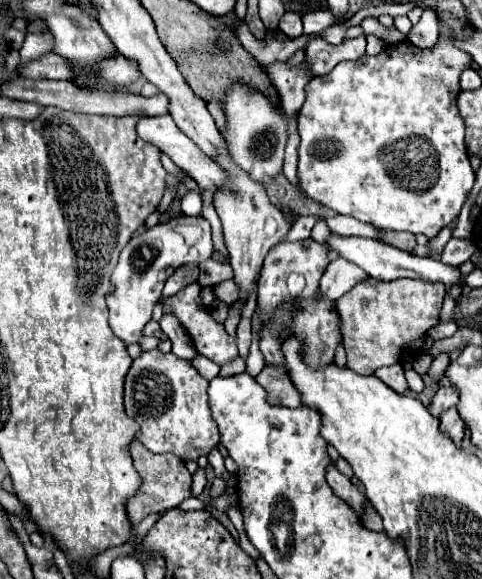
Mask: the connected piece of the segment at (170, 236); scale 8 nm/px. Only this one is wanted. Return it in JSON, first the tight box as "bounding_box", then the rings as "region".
{"bounding_box":[108,217,212,343],"region":[[[176,217],[166,223],[158,223],[152,229],[132,237],[122,249],[118,265],[110,277],[114,291],[108,293],[110,327],[126,343],[138,343],[144,337],[144,325],[152,319],[152,309],[162,297],[166,279],[186,263],[202,263],[212,255],[210,223],[204,217]]]}

